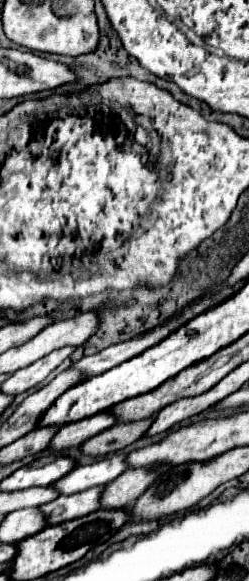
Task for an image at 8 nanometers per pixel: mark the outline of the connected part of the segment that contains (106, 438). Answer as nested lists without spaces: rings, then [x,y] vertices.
[[[149,417],[145,421],[119,423],[117,427],[105,429],[103,433],[85,441],[81,451],[85,455],[93,455],[93,457],[103,457],[103,455],[109,455],[109,453],[117,453],[117,451],[125,449],[127,445],[131,445],[133,441],[141,439],[147,433],[147,429],[151,427],[153,421],[155,421],[155,417]]]

